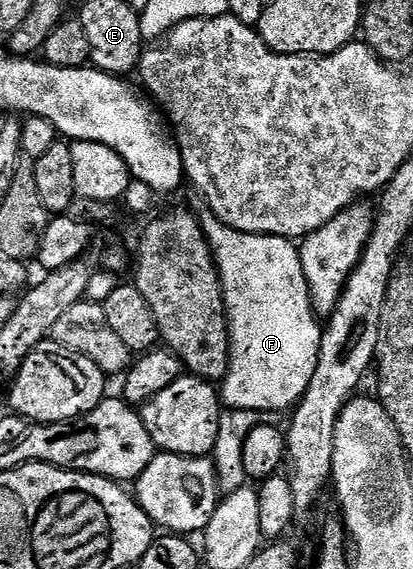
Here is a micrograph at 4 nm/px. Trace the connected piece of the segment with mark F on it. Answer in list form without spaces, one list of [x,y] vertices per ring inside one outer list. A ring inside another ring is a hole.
[[[205,211],[199,217],[201,228],[205,230],[205,238],[209,241],[209,247],[213,250],[213,260],[217,262],[217,271],[221,274],[221,290],[225,292],[225,311],[229,315],[229,367],[228,375],[221,382],[219,392],[222,404],[228,409],[255,410],[260,413],[267,411],[290,410],[301,400],[311,378],[315,375],[315,367],[318,366],[319,347],[321,346],[321,335],[323,332],[322,322],[313,310],[307,275],[303,275],[303,263],[301,262],[300,248],[290,238],[272,237],[266,233],[244,233],[238,229],[232,229],[225,225],[215,214]]]

